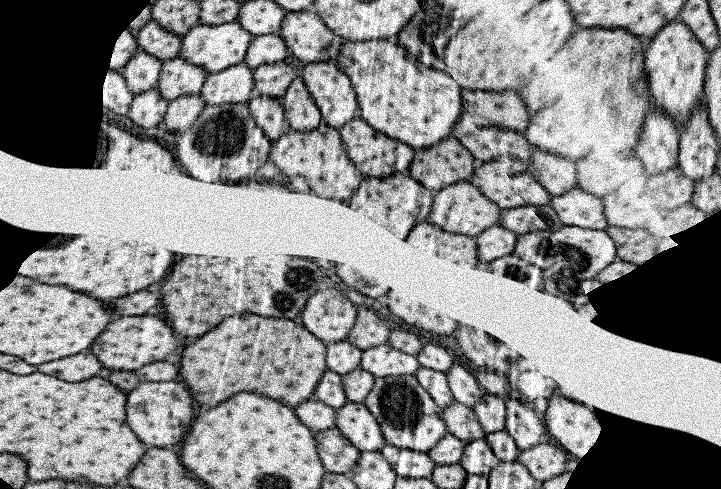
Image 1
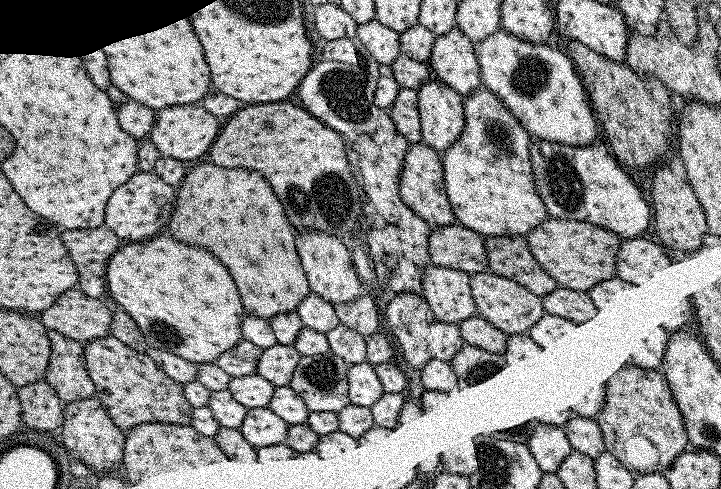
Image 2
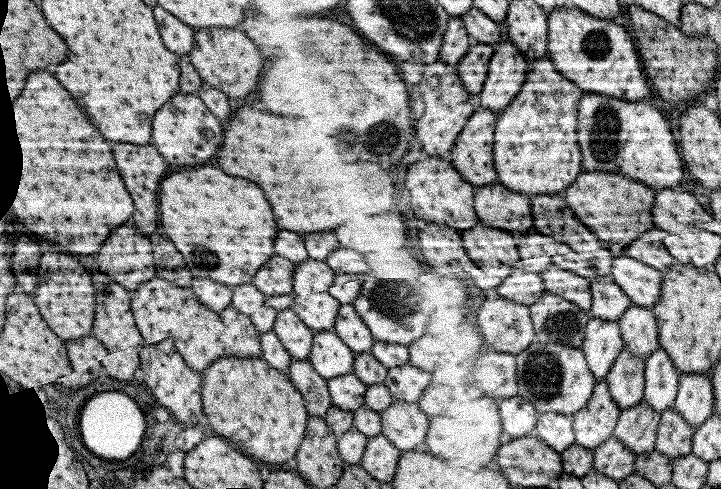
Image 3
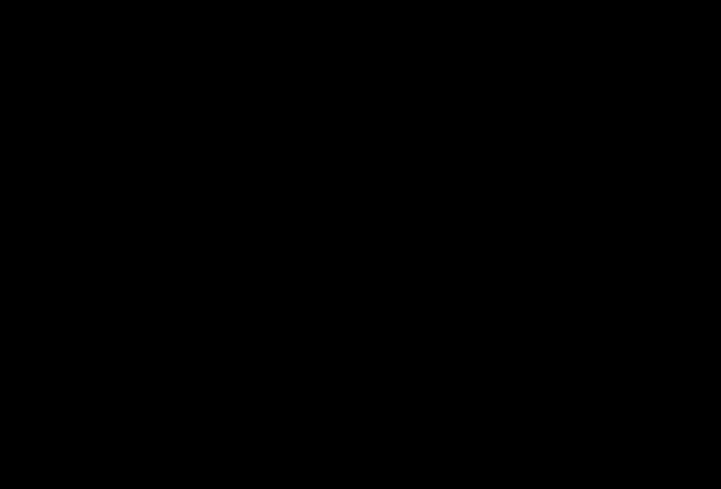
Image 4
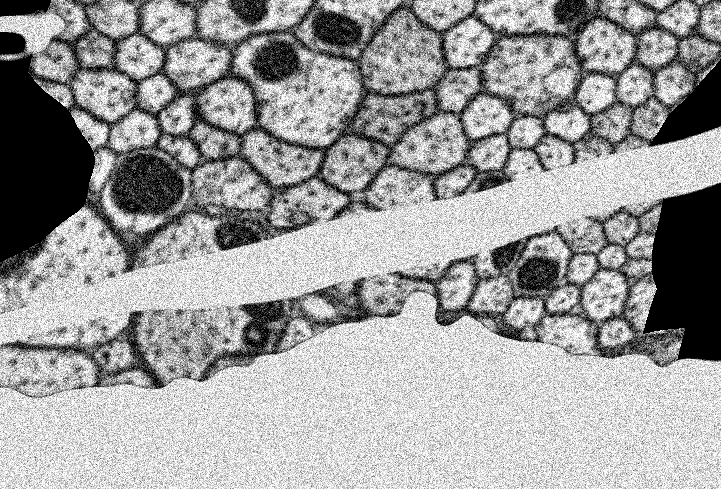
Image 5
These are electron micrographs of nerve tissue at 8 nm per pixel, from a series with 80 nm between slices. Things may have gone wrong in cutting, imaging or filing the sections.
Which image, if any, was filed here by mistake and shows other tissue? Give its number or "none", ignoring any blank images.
none

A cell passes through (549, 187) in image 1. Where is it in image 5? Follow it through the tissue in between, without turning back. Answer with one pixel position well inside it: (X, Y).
(492, 154)

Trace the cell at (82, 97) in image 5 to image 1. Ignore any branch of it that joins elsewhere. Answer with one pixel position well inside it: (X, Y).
(216, 47)

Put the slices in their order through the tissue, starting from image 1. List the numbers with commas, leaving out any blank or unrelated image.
1, 3, 2, 5

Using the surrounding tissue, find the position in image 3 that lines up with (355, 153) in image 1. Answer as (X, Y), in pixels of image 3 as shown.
(462, 139)

